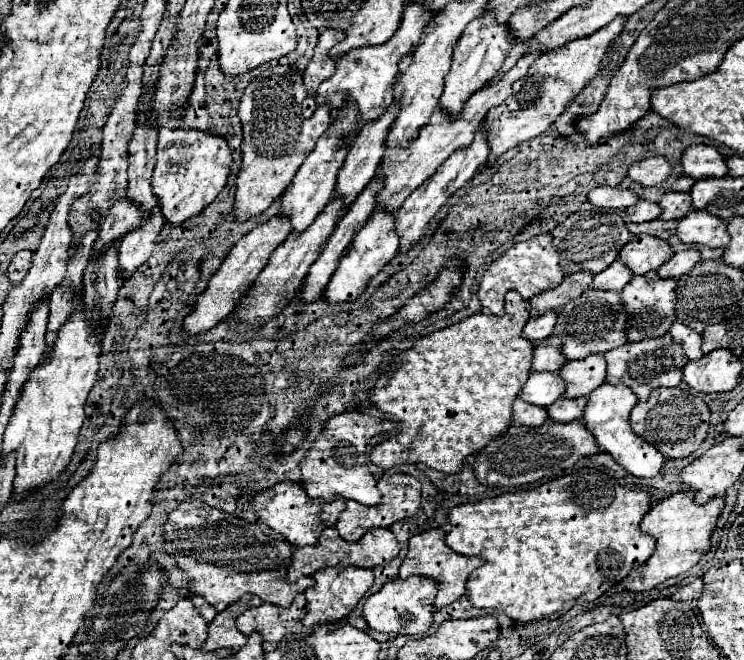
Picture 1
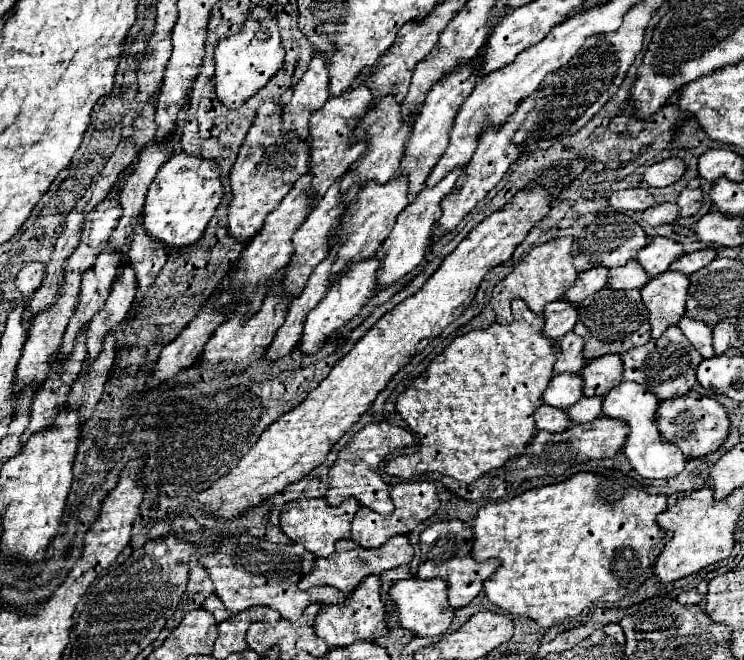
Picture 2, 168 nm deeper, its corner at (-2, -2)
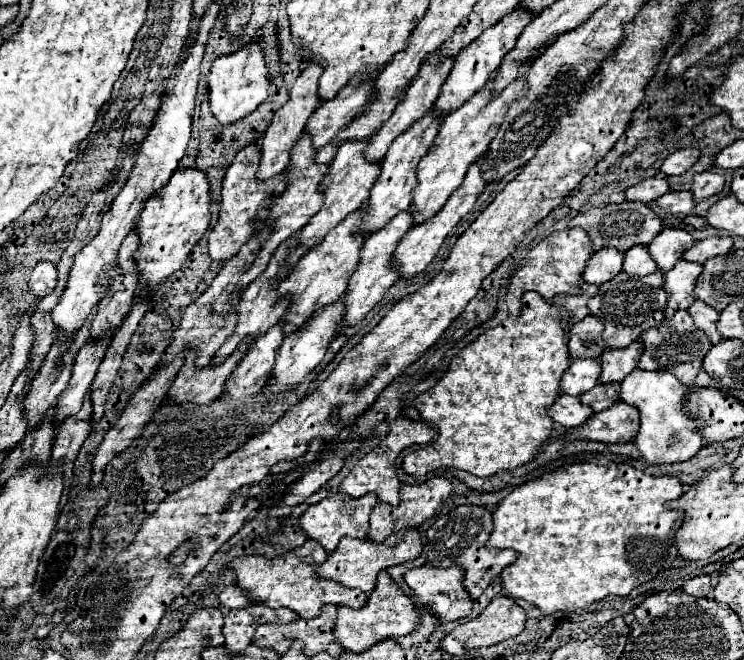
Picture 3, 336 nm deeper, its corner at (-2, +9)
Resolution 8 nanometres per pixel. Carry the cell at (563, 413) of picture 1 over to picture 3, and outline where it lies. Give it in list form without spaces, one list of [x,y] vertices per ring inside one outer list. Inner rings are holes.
[[[619,382],[597,384],[595,388],[591,388],[589,392],[585,392],[581,396],[581,402],[591,406],[595,412],[601,412],[601,410],[607,410],[609,406],[613,406],[619,400],[619,390],[621,390]]]

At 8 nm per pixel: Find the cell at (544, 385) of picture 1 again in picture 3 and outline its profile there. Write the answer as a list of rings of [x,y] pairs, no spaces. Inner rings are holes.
[[[575,360],[563,374],[561,392],[571,396],[581,396],[599,382],[599,376],[601,376],[599,360]]]

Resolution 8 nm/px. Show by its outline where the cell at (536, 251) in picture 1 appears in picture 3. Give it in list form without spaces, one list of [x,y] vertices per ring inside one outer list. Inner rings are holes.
[[[575,226],[563,232],[553,232],[551,236],[547,236],[543,240],[543,252],[533,258],[533,260],[525,260],[519,270],[515,272],[515,276],[511,278],[511,284],[507,288],[507,306],[509,306],[509,314],[517,316],[521,310],[521,296],[529,290],[539,292],[545,300],[553,300],[557,294],[581,294],[581,276],[585,272],[585,264],[591,258],[593,248],[591,248],[591,238],[589,234]]]

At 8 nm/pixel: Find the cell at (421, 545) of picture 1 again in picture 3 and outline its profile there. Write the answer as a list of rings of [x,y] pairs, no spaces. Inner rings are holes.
[[[459,506],[453,512],[439,516],[435,524],[427,530],[427,566],[465,566],[465,588],[477,600],[483,590],[491,584],[501,570],[517,560],[515,550],[497,550],[485,548],[489,534],[493,532],[493,516],[483,506]]]

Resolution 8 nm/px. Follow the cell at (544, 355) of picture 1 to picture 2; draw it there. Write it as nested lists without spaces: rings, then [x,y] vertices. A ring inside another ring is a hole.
[[[573,331],[567,333],[561,339],[561,355],[555,361],[553,371],[555,373],[579,373],[585,365],[585,357],[581,355],[581,337],[577,337]]]

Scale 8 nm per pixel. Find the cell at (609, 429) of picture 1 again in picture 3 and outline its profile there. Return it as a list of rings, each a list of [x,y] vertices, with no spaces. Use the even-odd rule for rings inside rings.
[[[637,368],[621,382],[621,400],[637,406],[641,412],[641,428],[633,442],[647,458],[647,462],[685,462],[703,448],[703,436],[697,430],[695,420],[689,418],[683,410],[687,394],[689,388],[681,384],[671,372],[645,372]]]

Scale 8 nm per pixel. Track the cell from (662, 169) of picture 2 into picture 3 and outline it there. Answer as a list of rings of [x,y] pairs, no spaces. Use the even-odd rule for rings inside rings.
[[[681,148],[677,152],[673,152],[661,166],[661,174],[665,176],[679,176],[683,172],[687,172],[697,160],[699,160],[701,152],[697,148]]]

